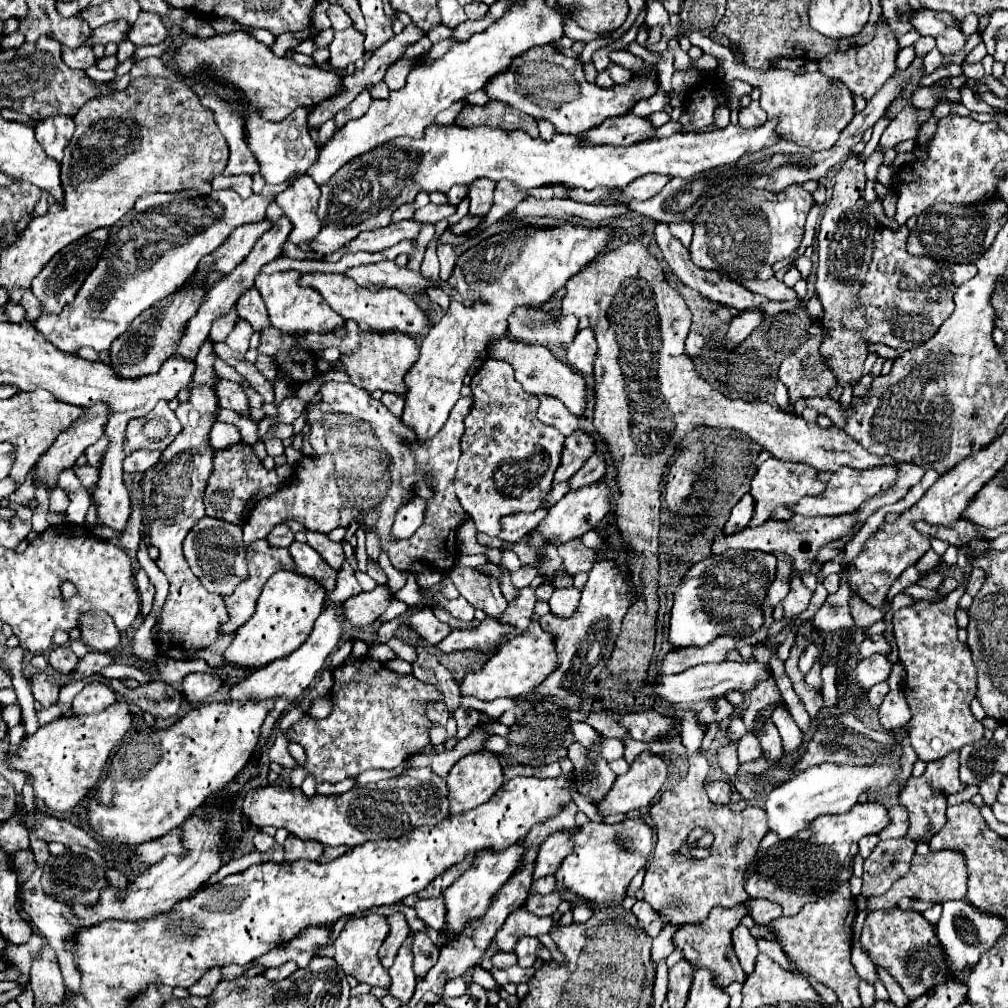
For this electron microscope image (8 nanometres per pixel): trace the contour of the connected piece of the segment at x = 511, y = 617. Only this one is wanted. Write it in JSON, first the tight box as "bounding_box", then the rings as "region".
{"bounding_box":[500,587,537,633],"region":[[[525,587],[518,589],[518,595],[516,599],[512,599],[506,607],[506,611],[502,613],[500,617],[500,623],[502,625],[510,625],[514,629],[518,629],[520,633],[526,631],[526,627],[530,625],[532,621],[532,615],[534,615],[534,606],[537,601],[534,595],[534,589]]]}

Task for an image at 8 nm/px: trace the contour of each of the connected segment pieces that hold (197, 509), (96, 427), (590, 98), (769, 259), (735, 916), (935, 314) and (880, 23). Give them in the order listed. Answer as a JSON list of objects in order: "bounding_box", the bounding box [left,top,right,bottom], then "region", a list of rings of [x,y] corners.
[{"bounding_box":[142,339,228,661],"region":[[[212,339],[204,341],[204,345],[198,349],[198,355],[196,355],[194,361],[196,361],[196,371],[194,371],[192,383],[188,387],[190,389],[190,397],[188,397],[188,401],[180,403],[178,409],[176,409],[176,417],[180,419],[180,423],[182,423],[184,429],[172,441],[172,445],[168,445],[168,449],[164,449],[164,457],[160,457],[160,461],[152,469],[148,469],[148,473],[144,473],[144,477],[142,477],[142,509],[144,509],[146,521],[150,523],[148,525],[148,529],[150,529],[150,543],[160,549],[160,557],[158,557],[156,565],[158,565],[158,569],[162,569],[162,573],[170,581],[170,593],[168,593],[168,599],[164,603],[162,619],[158,623],[158,625],[162,625],[162,629],[160,629],[160,649],[164,651],[168,647],[168,657],[170,659],[176,659],[176,661],[190,659],[202,647],[212,645],[220,637],[218,627],[224,621],[228,621],[228,613],[224,609],[224,601],[218,595],[208,593],[200,585],[200,581],[190,571],[190,567],[188,567],[188,563],[184,559],[184,553],[182,553],[182,541],[184,541],[184,537],[204,517],[204,503],[202,503],[204,489],[206,489],[208,477],[210,477],[210,473],[214,469],[214,465],[212,465],[214,449],[210,445],[210,429],[216,423],[218,409],[220,409],[218,407],[218,397],[216,397],[216,381],[220,377],[214,371],[216,353],[214,353],[214,341]]]},{"bounding_box":[36,403,108,485],"region":[[[96,403],[94,407],[86,409],[80,419],[76,419],[66,431],[58,435],[52,447],[42,455],[40,463],[36,465],[36,485],[38,483],[56,483],[60,471],[72,467],[76,459],[96,443],[104,427],[108,423],[108,405]]]},{"bounding_box":[486,45,658,133],"region":[[[544,45],[528,51],[524,57],[520,57],[520,61],[512,63],[508,73],[494,77],[488,83],[486,93],[490,99],[512,105],[526,115],[550,121],[562,133],[584,133],[608,117],[626,115],[640,99],[650,99],[658,91],[658,69],[654,65],[648,65],[642,77],[636,75],[626,85],[614,85],[610,89],[588,83],[582,77],[580,61],[566,57],[552,45]]]},{"bounding_box":[690,185,814,279],"region":[[[736,185],[720,195],[710,197],[694,217],[694,235],[690,257],[702,269],[716,269],[732,279],[754,277],[766,263],[774,265],[790,257],[804,235],[804,223],[814,199],[800,185],[790,185],[780,193]]]},{"bounding_box":[674,903,748,987],"region":[[[744,903],[734,905],[732,909],[724,909],[724,907],[716,907],[712,909],[712,913],[698,925],[688,925],[680,931],[676,931],[674,935],[674,947],[684,951],[684,957],[688,961],[692,961],[692,965],[704,965],[704,969],[714,973],[714,981],[720,987],[730,985],[732,981],[744,981],[746,973],[742,971],[738,957],[734,953],[732,947],[732,929],[736,925],[740,925],[740,919],[748,915],[748,907]]]},{"bounding_box":[842,225,976,351],"region":[[[900,225],[896,229],[890,227],[878,227],[874,235],[874,253],[872,261],[868,265],[866,279],[862,281],[862,289],[858,293],[858,309],[846,311],[842,315],[842,325],[858,331],[866,341],[872,343],[884,343],[896,351],[910,351],[916,345],[924,345],[924,341],[932,339],[938,327],[952,315],[954,307],[954,291],[964,281],[972,279],[976,275],[974,263],[948,263],[948,261],[934,261],[930,257],[912,257],[906,251],[910,229],[906,225]]]},{"bounding_box":[818,17,898,101],"region":[[[880,17],[876,21],[874,39],[870,43],[866,43],[862,47],[856,47],[856,49],[832,51],[832,53],[824,55],[822,59],[818,59],[818,71],[824,73],[826,77],[832,77],[832,79],[842,81],[852,93],[858,93],[866,101],[870,101],[874,97],[876,89],[880,89],[880,85],[884,85],[884,81],[888,81],[888,77],[894,75],[894,69],[896,69],[896,53],[898,53],[896,37],[890,31],[890,27],[884,21],[884,17]]]}]

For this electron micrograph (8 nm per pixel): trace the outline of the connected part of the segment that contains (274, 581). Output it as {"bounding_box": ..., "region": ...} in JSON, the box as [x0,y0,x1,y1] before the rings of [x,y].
{"bounding_box":[224,573,326,669],"region":[[[274,573],[262,589],[256,613],[234,633],[232,645],[224,651],[224,661],[234,667],[260,669],[276,659],[288,657],[312,633],[314,621],[324,609],[324,601],[326,593],[316,581],[308,581],[308,577],[300,577],[298,573]]]}

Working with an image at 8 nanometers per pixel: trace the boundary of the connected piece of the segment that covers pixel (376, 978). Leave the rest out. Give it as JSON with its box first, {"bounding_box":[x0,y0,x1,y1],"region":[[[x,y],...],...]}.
{"bounding_box":[334,915,390,989],"region":[[[366,915],[366,917],[350,919],[346,923],[344,931],[340,933],[340,937],[334,941],[336,963],[346,971],[346,975],[354,975],[360,983],[368,983],[372,987],[378,985],[378,987],[388,989],[390,975],[388,975],[388,971],[384,971],[384,967],[380,965],[380,959],[378,959],[378,949],[384,943],[388,931],[390,931],[390,925],[388,925],[386,917],[382,917],[382,915]]]}

